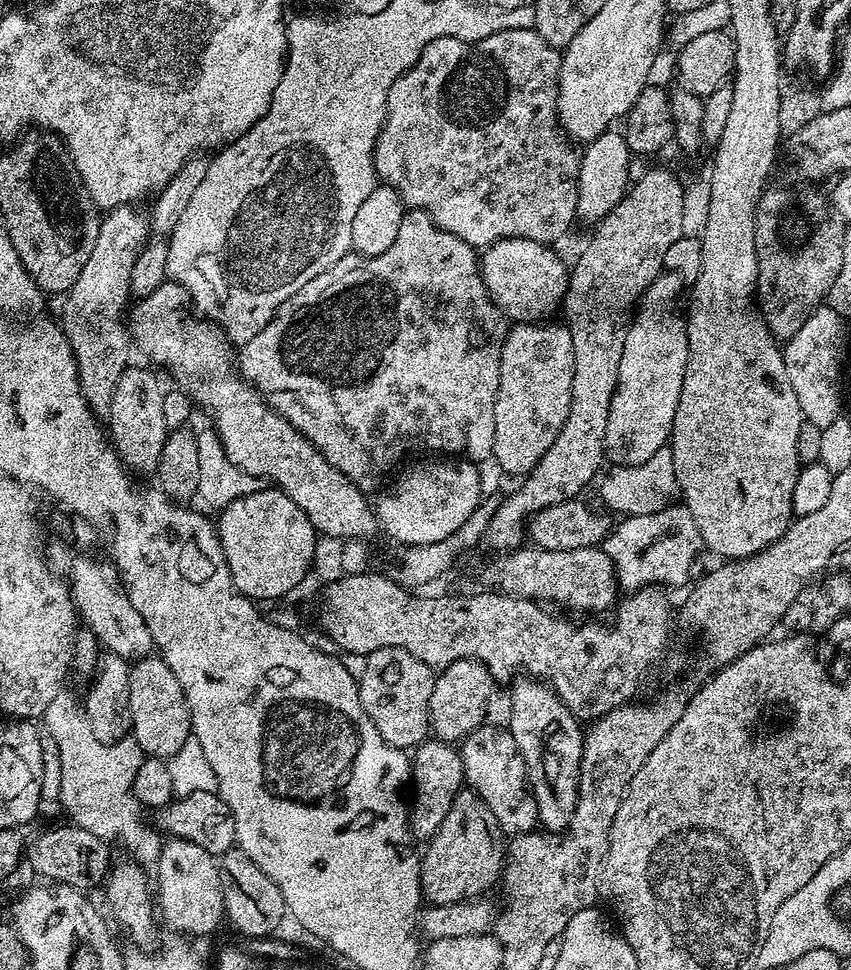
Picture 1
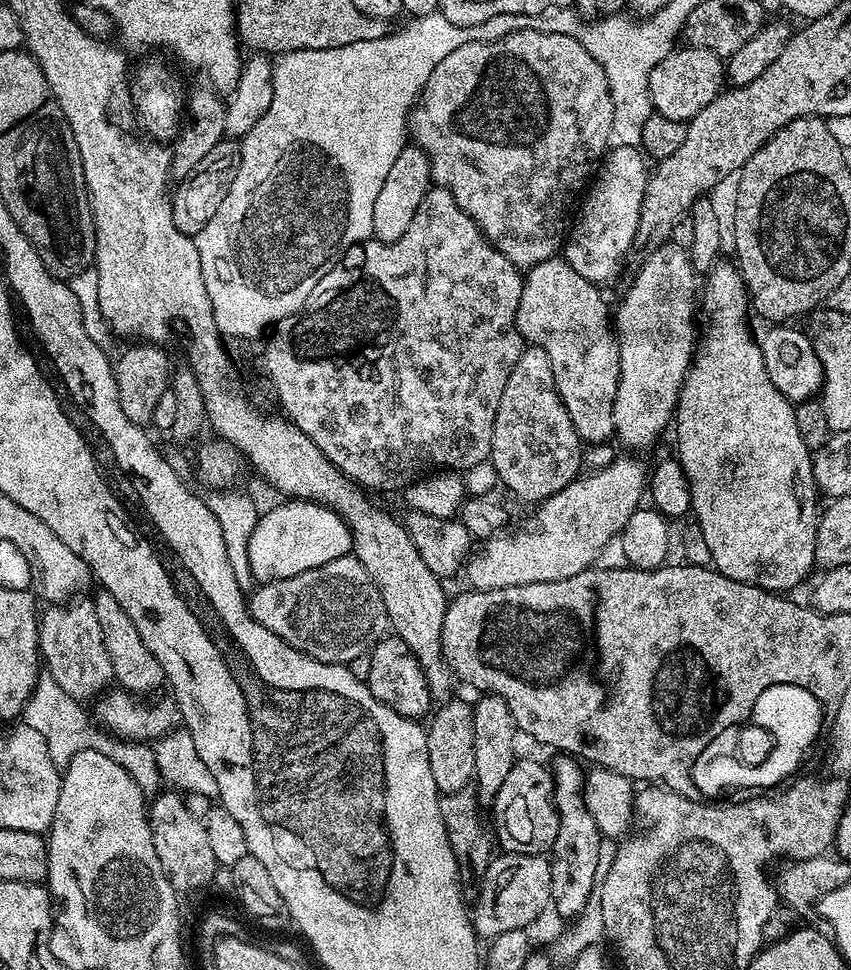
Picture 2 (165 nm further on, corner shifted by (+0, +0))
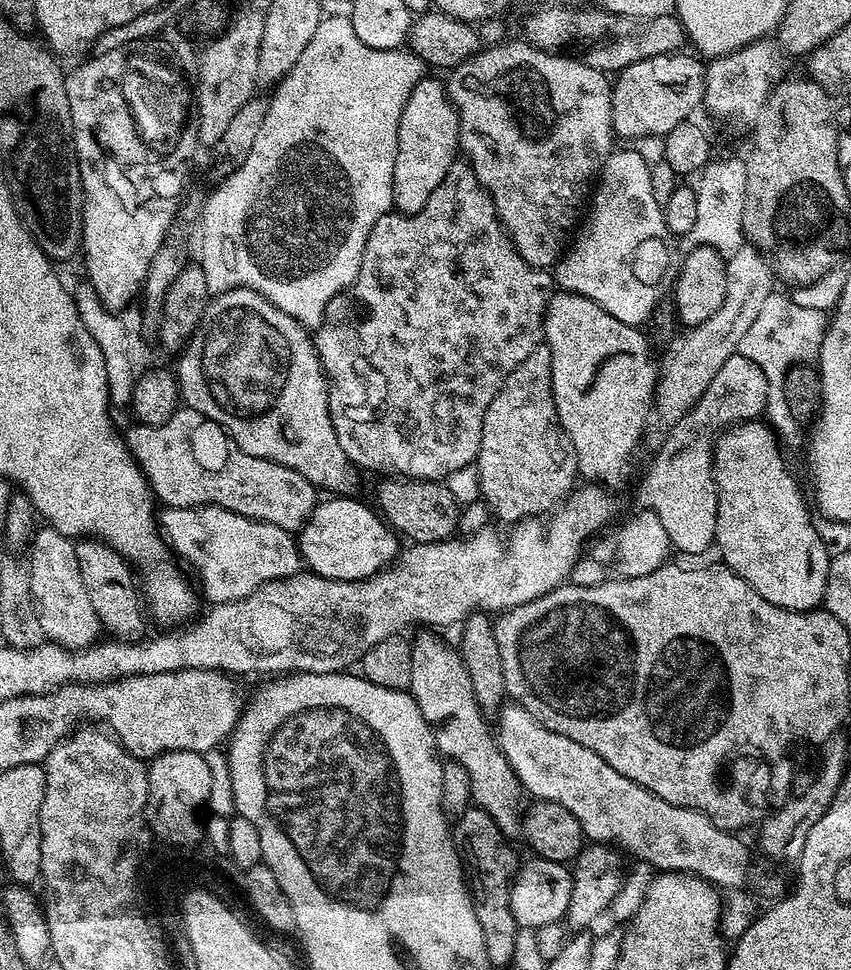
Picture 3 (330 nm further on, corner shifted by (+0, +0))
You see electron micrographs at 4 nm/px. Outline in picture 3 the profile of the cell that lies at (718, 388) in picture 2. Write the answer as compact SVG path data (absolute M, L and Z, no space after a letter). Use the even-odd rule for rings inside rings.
M764 422L735 424L719 433L712 449L713 481L717 490L717 528L714 548L724 567L729 568L734 574L738 574L738 578L745 580L758 595L766 598L766 602L770 602L779 608L785 608L788 612L811 612L819 609L825 603L824 592L827 590L830 551L828 552L827 546L824 545L824 540L820 537L819 530L812 525L812 520L808 517L808 508L804 505L804 496L800 493L800 488L796 485L795 478L788 473L788 468L784 465L784 456L780 453L780 448L776 443L778 443L776 433Z

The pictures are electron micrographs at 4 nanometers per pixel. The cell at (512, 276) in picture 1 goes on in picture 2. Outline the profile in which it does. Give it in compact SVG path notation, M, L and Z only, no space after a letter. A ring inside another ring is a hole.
M563 258L547 260L527 269L522 286L522 298L518 302L516 329L531 347L546 350L554 374L554 386L574 422L574 430L585 445L602 444L614 436L614 400L619 382L619 342L610 323L610 310L597 285L586 282Z

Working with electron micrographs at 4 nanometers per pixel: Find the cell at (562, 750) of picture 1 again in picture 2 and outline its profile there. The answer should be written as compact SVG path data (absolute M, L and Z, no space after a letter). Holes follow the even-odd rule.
M560 754L550 764L554 802L558 810L558 838L554 838L550 853L550 890L552 891L551 907L564 922L572 922L583 914L583 907L591 897L594 876L597 873L598 846L601 834L598 822L587 808L584 800L586 772L581 761Z

